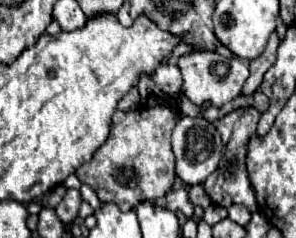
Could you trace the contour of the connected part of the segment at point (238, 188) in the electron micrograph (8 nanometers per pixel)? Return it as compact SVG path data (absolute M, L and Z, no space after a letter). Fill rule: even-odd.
M240 108L234 110L230 114L226 114L224 118L218 118L214 122L216 130L220 132L226 152L224 152L224 160L220 160L220 166L206 178L204 182L204 190L210 196L210 200L218 206L230 208L232 204L244 204L250 212L258 210L256 206L256 194L254 188L248 180L248 172L246 172L246 146L250 142L250 138L256 134L256 124L260 120L260 112L254 108Z

